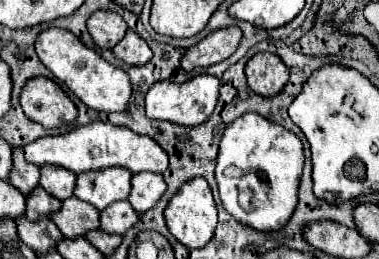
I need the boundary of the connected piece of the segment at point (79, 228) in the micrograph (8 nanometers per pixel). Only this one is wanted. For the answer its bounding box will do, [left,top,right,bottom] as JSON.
[51,196,99,238]

